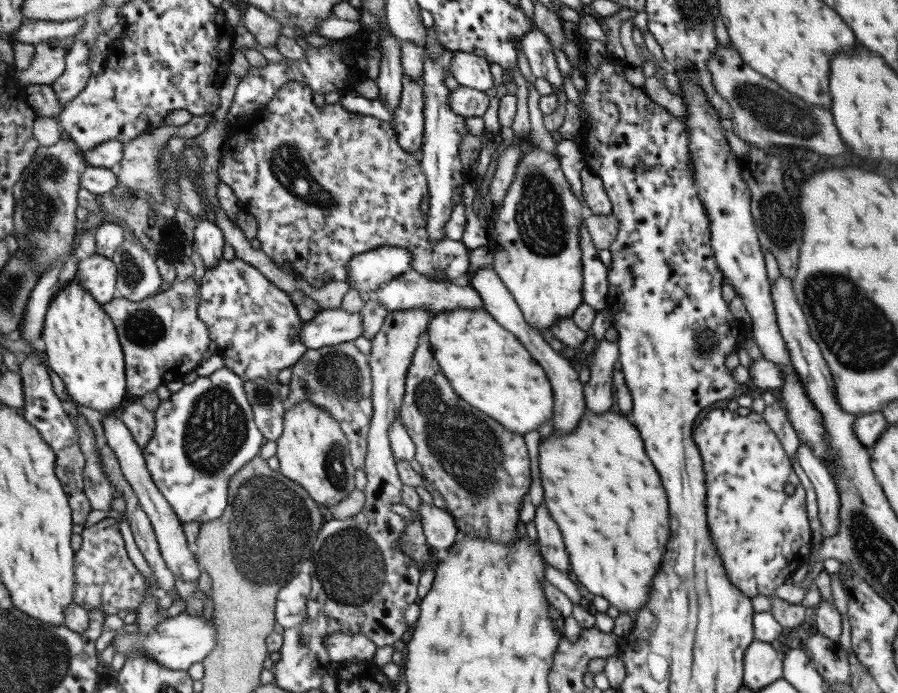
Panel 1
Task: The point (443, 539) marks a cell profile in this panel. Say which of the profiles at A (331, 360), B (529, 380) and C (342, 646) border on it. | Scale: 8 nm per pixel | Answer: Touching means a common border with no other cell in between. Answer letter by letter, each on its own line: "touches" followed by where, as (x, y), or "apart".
A: apart
B: apart
C: apart

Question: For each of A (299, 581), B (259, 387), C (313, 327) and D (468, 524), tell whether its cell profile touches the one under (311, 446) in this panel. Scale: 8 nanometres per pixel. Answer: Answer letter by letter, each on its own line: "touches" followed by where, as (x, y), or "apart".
A: apart
B: touches (284, 427)
C: apart
D: apart

